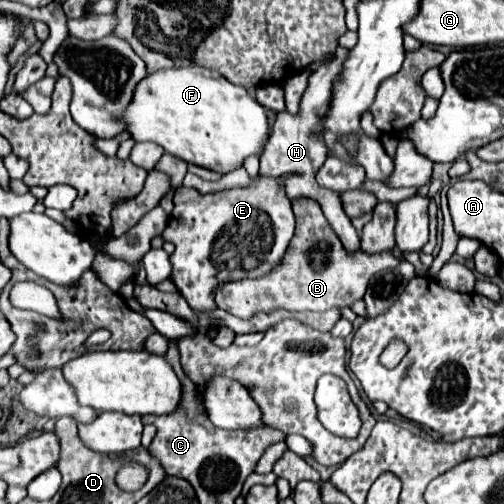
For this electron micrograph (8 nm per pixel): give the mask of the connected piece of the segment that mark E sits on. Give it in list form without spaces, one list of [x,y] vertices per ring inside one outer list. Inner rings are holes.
[[[254,176],[252,182],[244,188],[230,188],[214,194],[200,194],[196,188],[180,186],[174,194],[174,210],[170,214],[168,226],[162,232],[164,242],[172,242],[176,246],[174,254],[170,256],[172,262],[172,280],[178,292],[186,298],[188,306],[196,312],[212,312],[216,310],[214,292],[220,284],[264,276],[270,266],[280,262],[284,256],[288,242],[294,234],[294,214],[290,206],[290,198],[286,196],[284,188],[272,176]]]

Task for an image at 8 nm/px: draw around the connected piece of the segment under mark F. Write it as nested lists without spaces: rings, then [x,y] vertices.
[[[198,66],[158,70],[142,78],[132,94],[130,104],[120,114],[132,140],[154,142],[162,146],[168,154],[182,158],[184,162],[198,164],[216,172],[230,172],[242,166],[242,160],[250,154],[260,154],[262,144],[266,144],[268,118],[264,106],[260,106],[244,86],[228,82],[220,72],[212,72]]]

